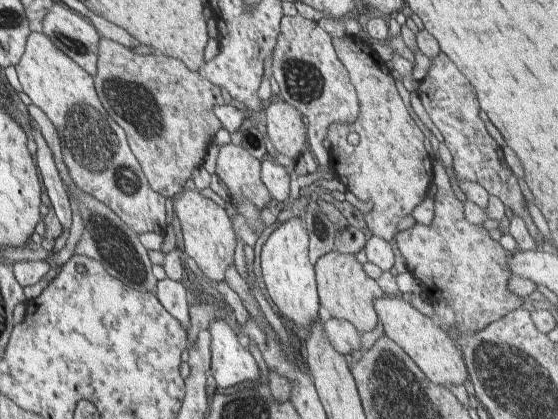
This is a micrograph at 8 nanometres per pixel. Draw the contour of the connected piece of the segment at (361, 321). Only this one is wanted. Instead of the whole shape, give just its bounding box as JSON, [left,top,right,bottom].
[314,250,384,334]

